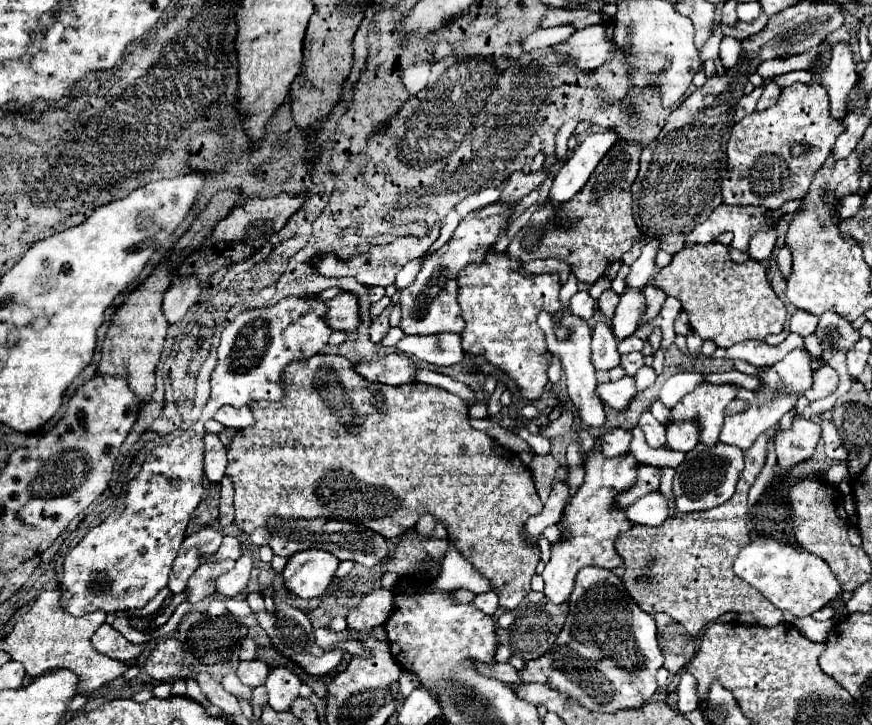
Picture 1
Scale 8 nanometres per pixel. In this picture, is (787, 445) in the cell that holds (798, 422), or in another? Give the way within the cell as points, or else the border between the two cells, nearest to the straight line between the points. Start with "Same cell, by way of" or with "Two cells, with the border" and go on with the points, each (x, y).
Same cell, by way of (795, 436), (786, 439)

